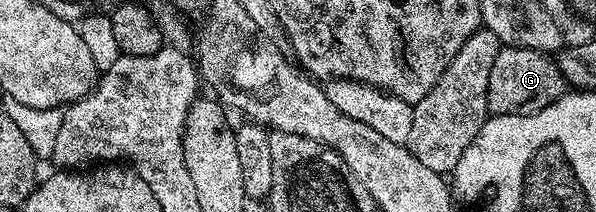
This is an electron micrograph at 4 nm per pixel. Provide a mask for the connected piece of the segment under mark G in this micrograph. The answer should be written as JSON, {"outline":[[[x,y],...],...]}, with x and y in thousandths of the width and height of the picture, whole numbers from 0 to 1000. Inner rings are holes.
{"outline":[[[846,217],[829,278],[829,321],[822,321],[819,401],[820,542],[894,538],[909,528],[930,491],[950,434],[950,392],[931,288],[918,255],[904,255],[889,226]]]}

